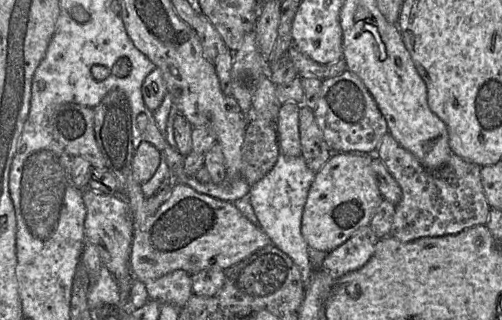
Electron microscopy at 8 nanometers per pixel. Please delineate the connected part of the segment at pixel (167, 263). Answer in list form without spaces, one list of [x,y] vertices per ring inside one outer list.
[[[133,172],[127,177],[123,194],[128,199],[133,222],[130,269],[134,279],[143,283],[175,270],[184,270],[190,275],[210,268],[220,268],[225,271],[254,252],[272,244],[268,235],[259,226],[250,222],[233,202],[199,193],[184,183],[178,182],[169,198],[154,213],[146,212],[146,197]]]

